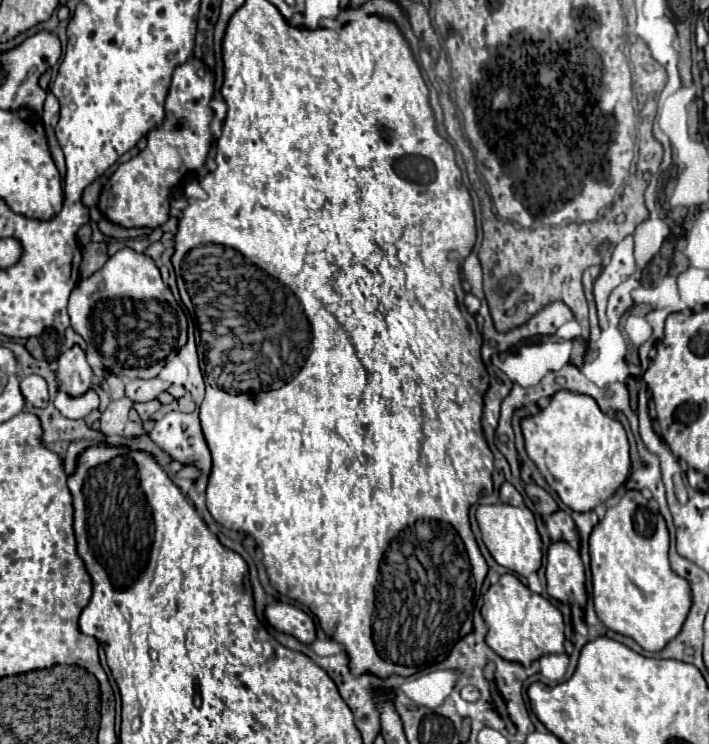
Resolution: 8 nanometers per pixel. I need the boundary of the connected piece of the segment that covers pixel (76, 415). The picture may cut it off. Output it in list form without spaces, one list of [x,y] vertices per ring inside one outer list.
[[[56,395],[54,407],[66,417],[66,419],[84,419],[90,411],[98,409],[98,395],[84,395],[78,399],[72,399],[68,395]]]

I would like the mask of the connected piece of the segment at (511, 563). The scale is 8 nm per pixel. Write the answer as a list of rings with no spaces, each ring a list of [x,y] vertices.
[[[480,505],[476,509],[476,521],[480,525],[482,541],[502,567],[510,569],[516,575],[528,577],[536,573],[542,563],[542,541],[536,529],[534,515],[528,507],[514,507],[514,505]]]

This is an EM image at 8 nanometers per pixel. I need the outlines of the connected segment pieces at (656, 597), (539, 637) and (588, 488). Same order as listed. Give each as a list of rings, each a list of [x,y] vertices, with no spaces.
[[[624,491],[620,501],[606,509],[606,515],[590,533],[592,601],[598,619],[612,631],[632,637],[646,651],[660,651],[674,639],[690,611],[690,585],[678,577],[668,563],[668,529],[664,517],[640,491]]]
[[[506,573],[484,595],[482,617],[488,625],[486,643],[504,659],[530,665],[542,655],[564,653],[562,613],[542,595],[530,591],[516,575]]]
[[[558,391],[536,415],[524,417],[520,427],[528,457],[572,511],[592,511],[598,503],[608,501],[628,479],[630,447],[626,431],[614,416],[602,413],[590,395]]]

